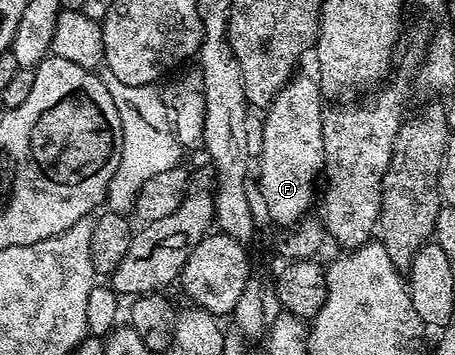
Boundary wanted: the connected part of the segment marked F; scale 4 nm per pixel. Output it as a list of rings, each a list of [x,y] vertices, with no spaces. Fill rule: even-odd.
[[[296,74],[291,81],[275,95],[266,109],[267,117],[263,120],[263,145],[257,148],[257,164],[259,160],[259,192],[263,195],[263,204],[267,207],[267,216],[275,224],[294,226],[308,215],[311,203],[317,200],[317,185],[323,170],[323,92],[320,81],[314,75]]]

